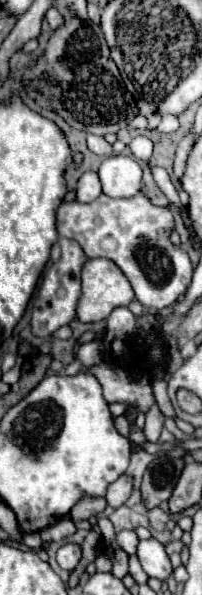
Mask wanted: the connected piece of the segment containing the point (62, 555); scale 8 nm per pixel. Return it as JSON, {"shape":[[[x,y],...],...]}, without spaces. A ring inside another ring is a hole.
{"shape":[[[65,544],[57,552],[57,564],[63,570],[69,570],[71,572],[77,566],[79,560],[81,560],[81,548],[77,544]]]}

